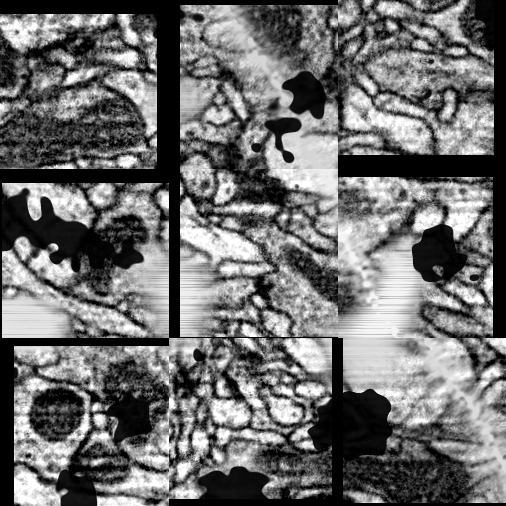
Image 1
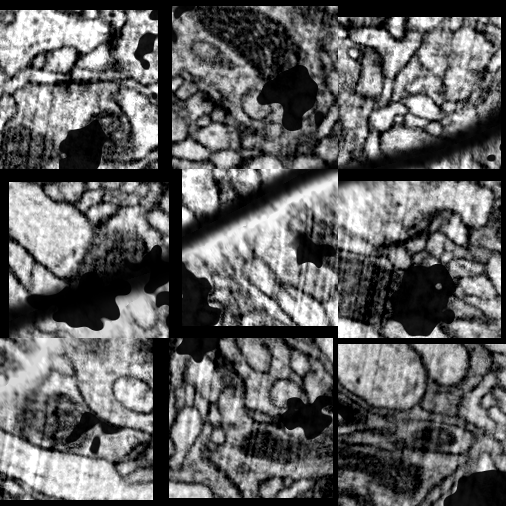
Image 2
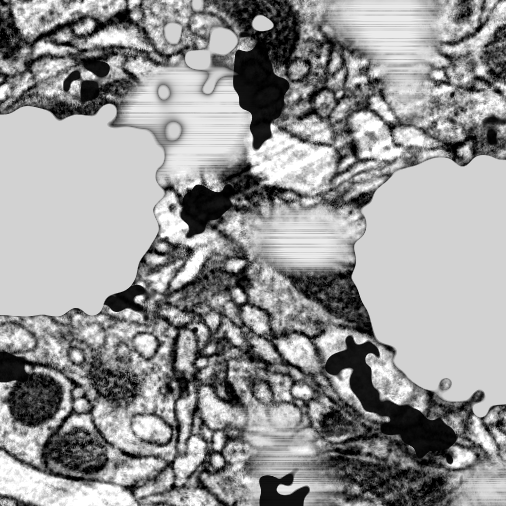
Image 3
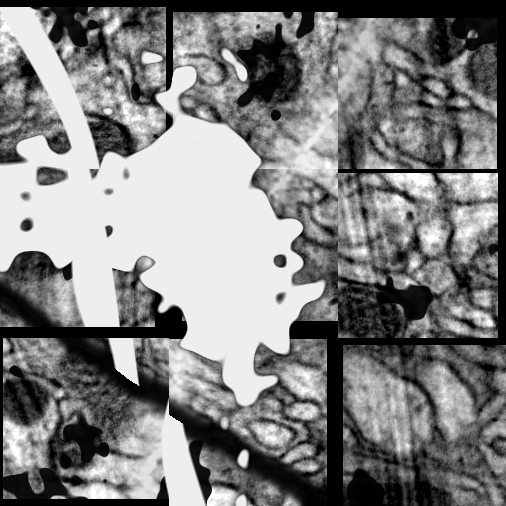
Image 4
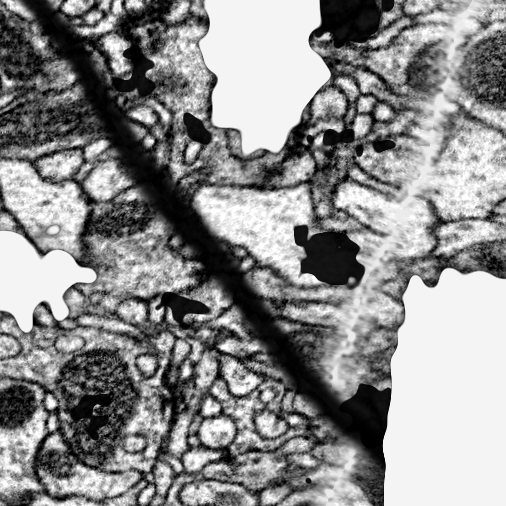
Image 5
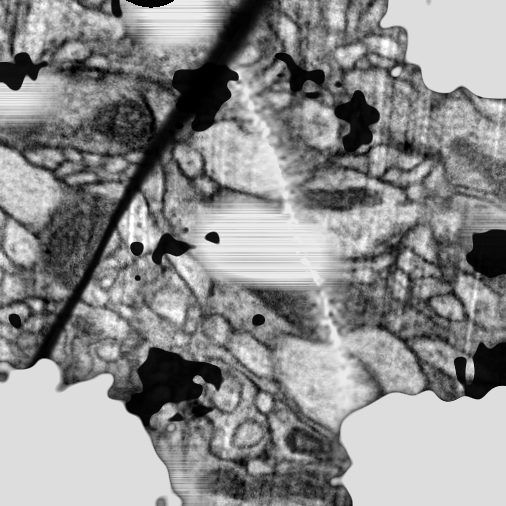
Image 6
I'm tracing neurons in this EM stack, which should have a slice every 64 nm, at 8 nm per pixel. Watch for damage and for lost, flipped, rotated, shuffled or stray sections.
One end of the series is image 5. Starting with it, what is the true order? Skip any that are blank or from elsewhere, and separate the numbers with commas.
5, 4, 1, 3, 2, 6

